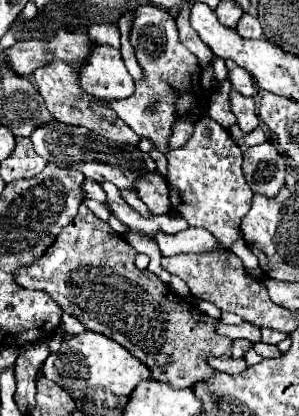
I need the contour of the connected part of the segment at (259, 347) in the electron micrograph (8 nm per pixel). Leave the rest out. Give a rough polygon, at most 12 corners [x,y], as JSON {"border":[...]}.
{"border":[[256,343],[254,351],[260,357],[280,357],[278,347]]}

